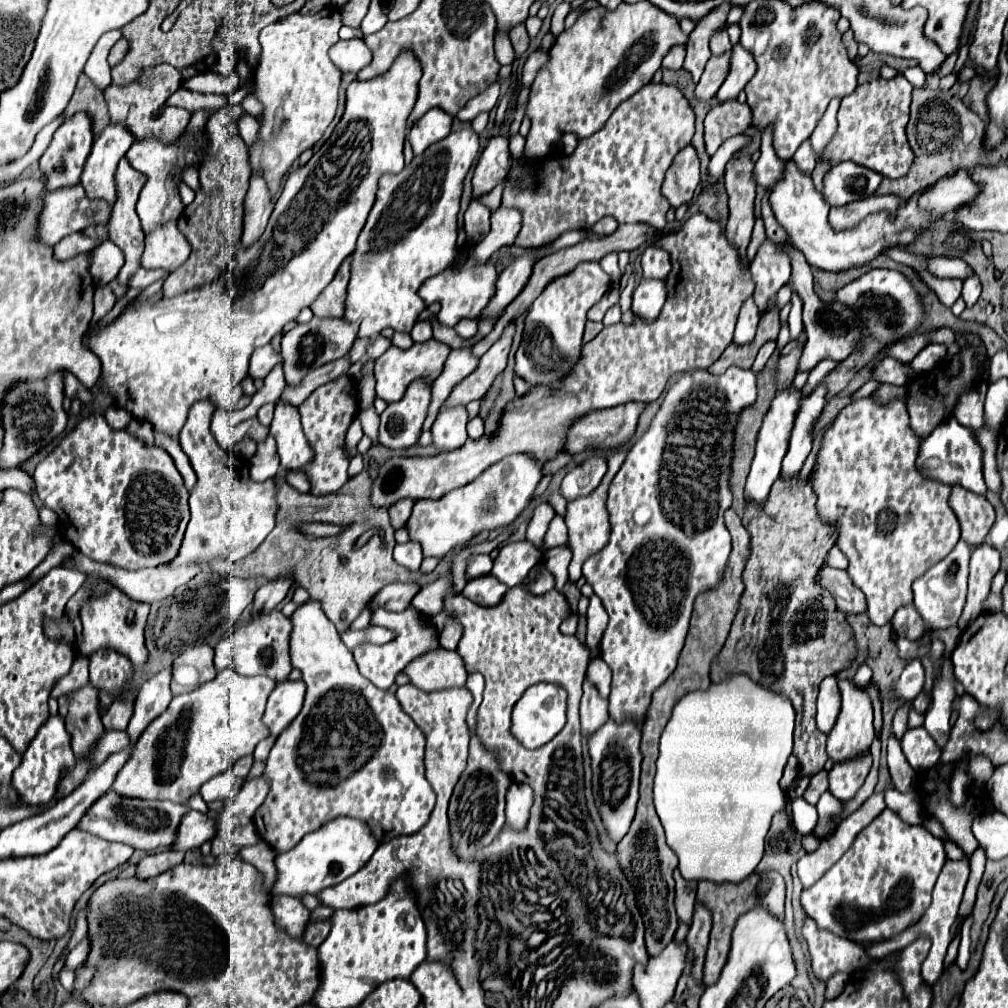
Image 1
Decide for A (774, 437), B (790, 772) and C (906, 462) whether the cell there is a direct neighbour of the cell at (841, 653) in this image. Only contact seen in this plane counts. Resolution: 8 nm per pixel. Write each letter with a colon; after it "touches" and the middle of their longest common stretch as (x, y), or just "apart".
A: touches (767, 495)
B: touches (798, 763)
C: touches (819, 515)

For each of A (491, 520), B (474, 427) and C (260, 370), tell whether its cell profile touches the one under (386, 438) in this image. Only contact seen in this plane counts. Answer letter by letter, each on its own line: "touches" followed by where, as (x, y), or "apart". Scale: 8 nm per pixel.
A: apart
B: apart
C: apart

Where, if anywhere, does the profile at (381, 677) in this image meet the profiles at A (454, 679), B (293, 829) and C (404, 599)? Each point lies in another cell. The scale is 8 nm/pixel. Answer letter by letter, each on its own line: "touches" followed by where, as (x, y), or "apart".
A: touches (421, 656)
B: touches (368, 678)
C: touches (390, 610)

